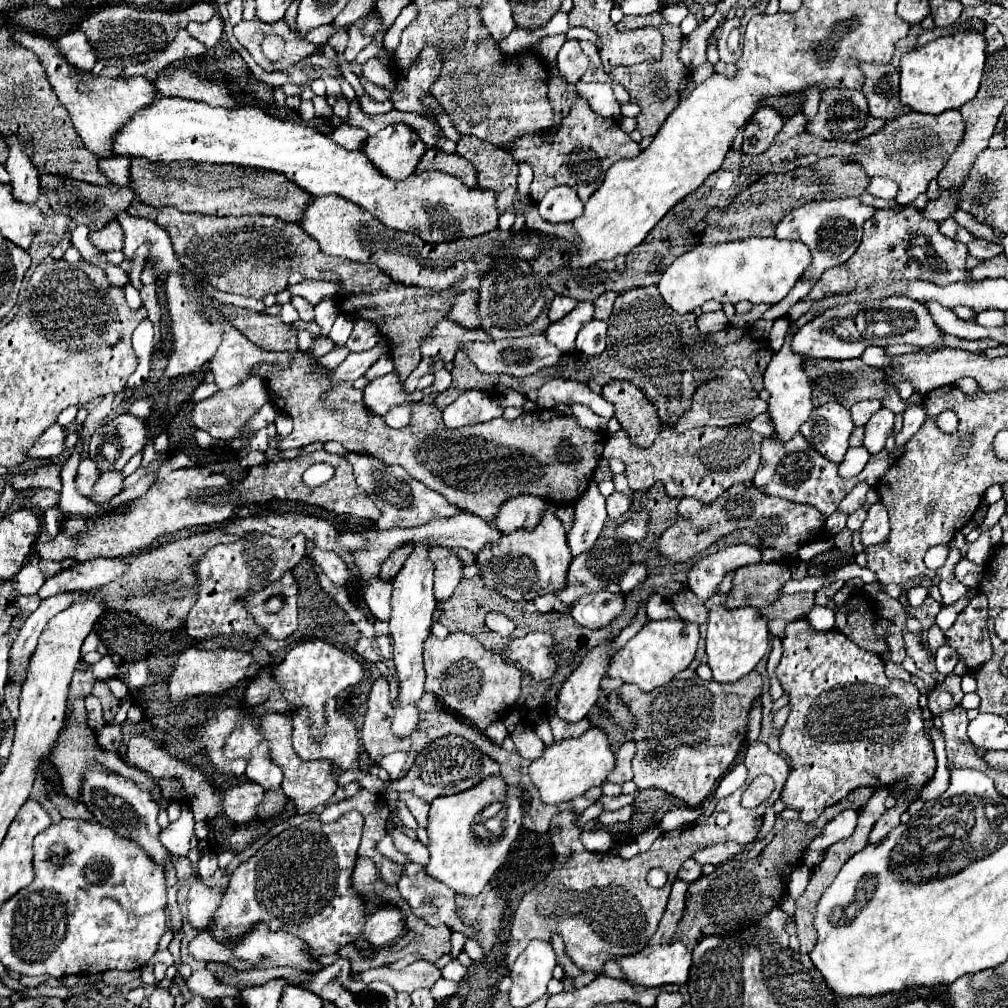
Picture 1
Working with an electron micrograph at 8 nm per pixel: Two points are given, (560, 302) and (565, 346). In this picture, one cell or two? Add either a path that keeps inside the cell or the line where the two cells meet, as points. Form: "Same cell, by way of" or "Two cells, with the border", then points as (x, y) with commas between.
Two cells, with the border (552, 322), (564, 319), (565, 315), (571, 313), (571, 311), (573, 311), (573, 309), (575, 309), (575, 307), (580, 302)

